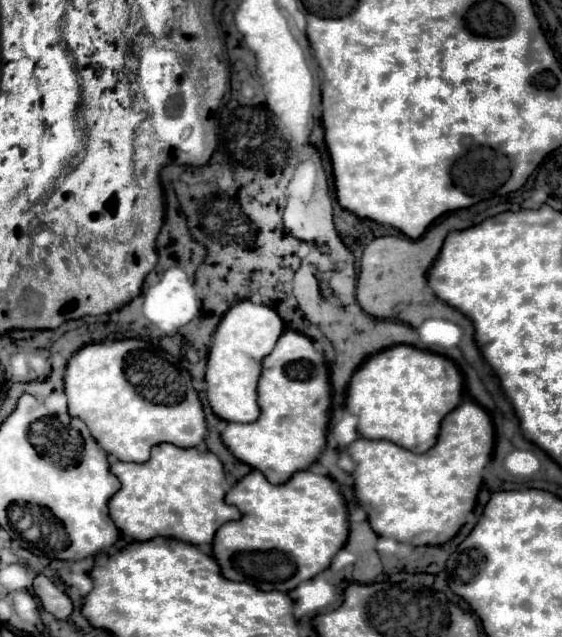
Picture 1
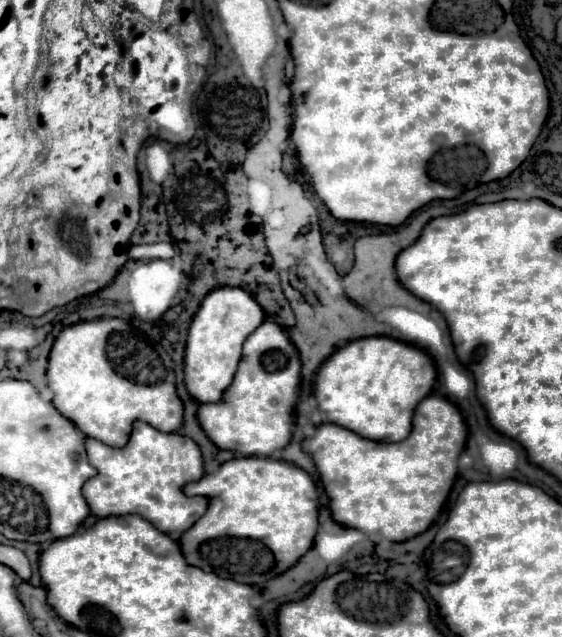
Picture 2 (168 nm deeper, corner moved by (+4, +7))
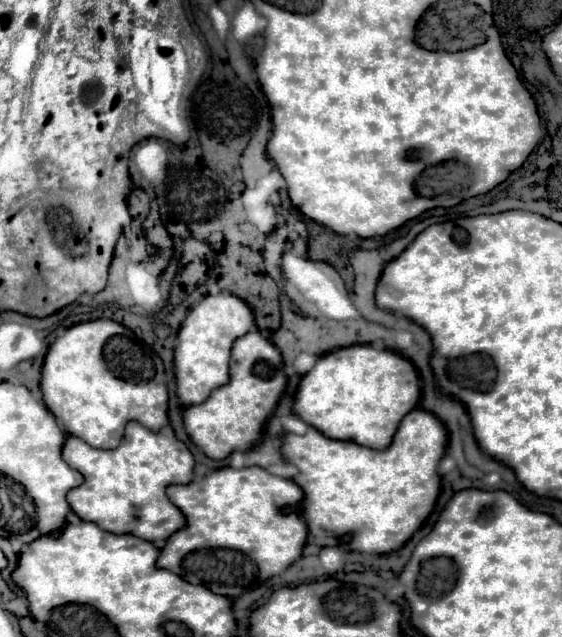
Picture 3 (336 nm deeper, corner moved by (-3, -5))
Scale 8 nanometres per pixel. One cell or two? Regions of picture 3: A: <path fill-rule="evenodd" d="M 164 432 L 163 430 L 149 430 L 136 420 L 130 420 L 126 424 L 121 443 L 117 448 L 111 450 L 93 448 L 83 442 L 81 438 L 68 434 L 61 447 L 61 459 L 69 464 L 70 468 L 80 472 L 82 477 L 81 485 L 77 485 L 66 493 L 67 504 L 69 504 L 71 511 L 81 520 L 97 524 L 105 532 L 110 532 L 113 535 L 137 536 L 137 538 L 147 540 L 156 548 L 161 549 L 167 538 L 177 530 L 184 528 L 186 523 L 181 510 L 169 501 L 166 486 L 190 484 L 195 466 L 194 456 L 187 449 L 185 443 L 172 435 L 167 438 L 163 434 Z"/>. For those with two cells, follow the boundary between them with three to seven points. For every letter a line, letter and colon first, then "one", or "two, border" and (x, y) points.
A: one

